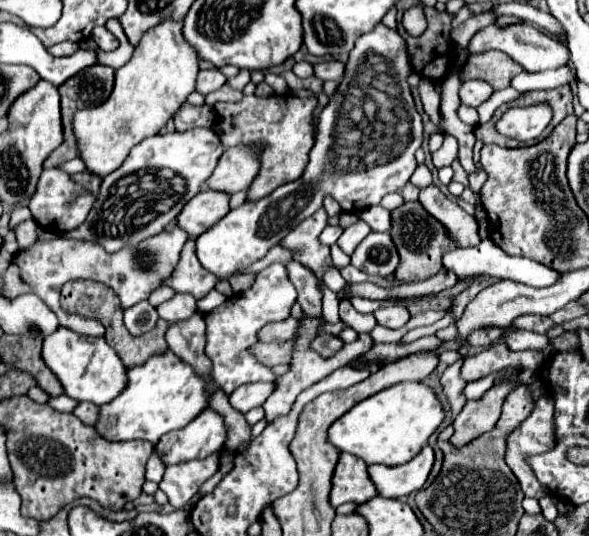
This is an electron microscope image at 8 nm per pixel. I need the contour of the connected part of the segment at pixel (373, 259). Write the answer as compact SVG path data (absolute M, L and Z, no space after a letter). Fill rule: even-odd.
M370 232L354 250L352 266L372 276L392 276L398 266L398 250L388 232Z

